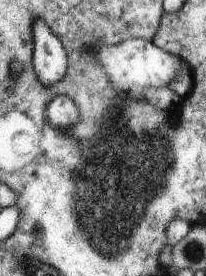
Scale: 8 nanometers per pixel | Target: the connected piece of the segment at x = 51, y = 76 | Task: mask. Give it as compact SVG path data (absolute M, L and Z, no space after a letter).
M42 19L34 23L34 38L33 71L44 86L52 86L67 75L69 62L66 48Z

